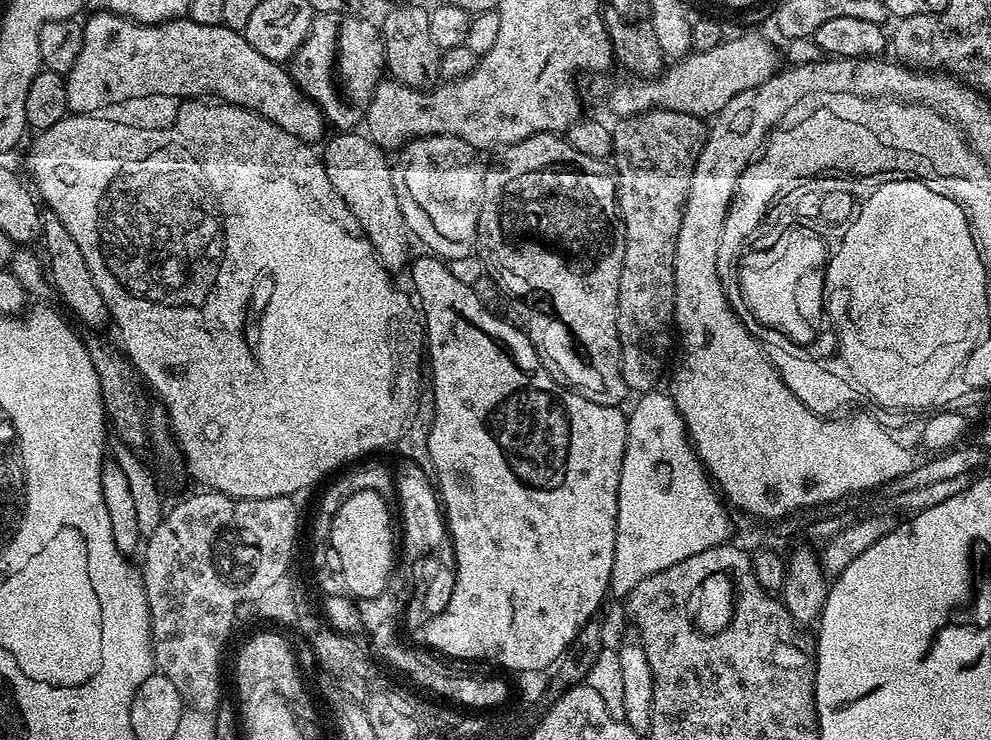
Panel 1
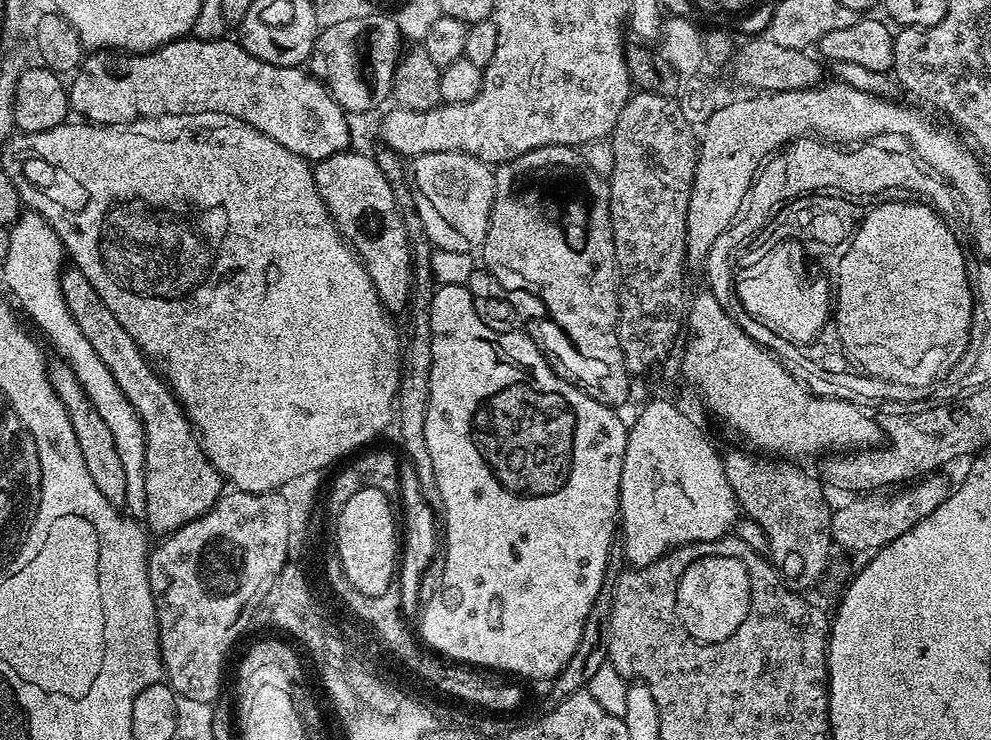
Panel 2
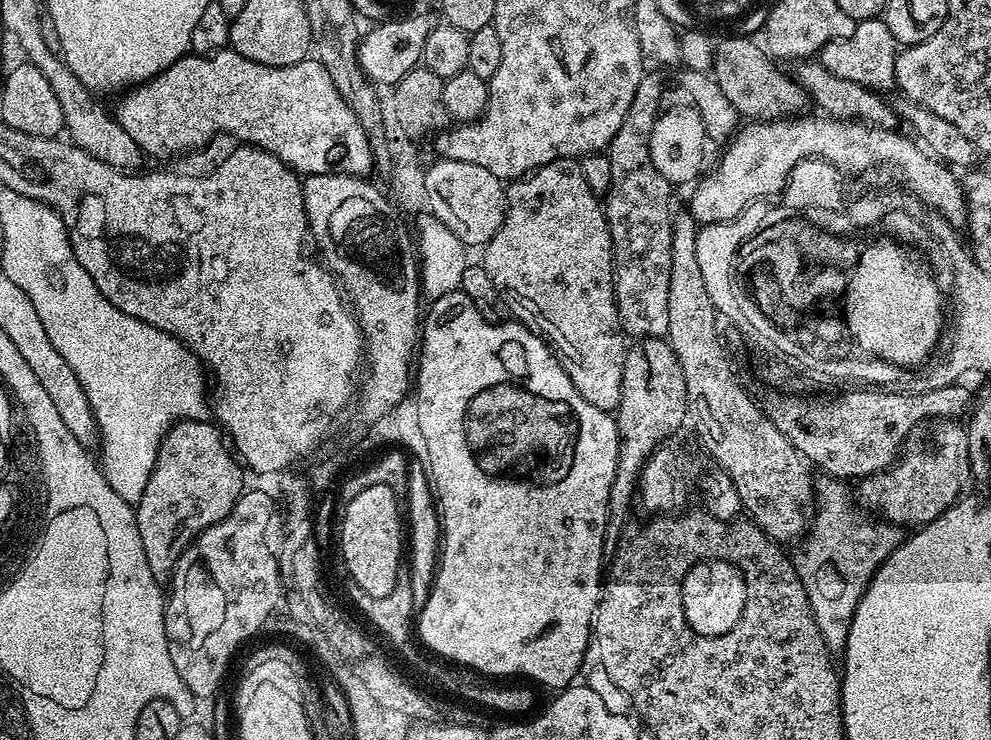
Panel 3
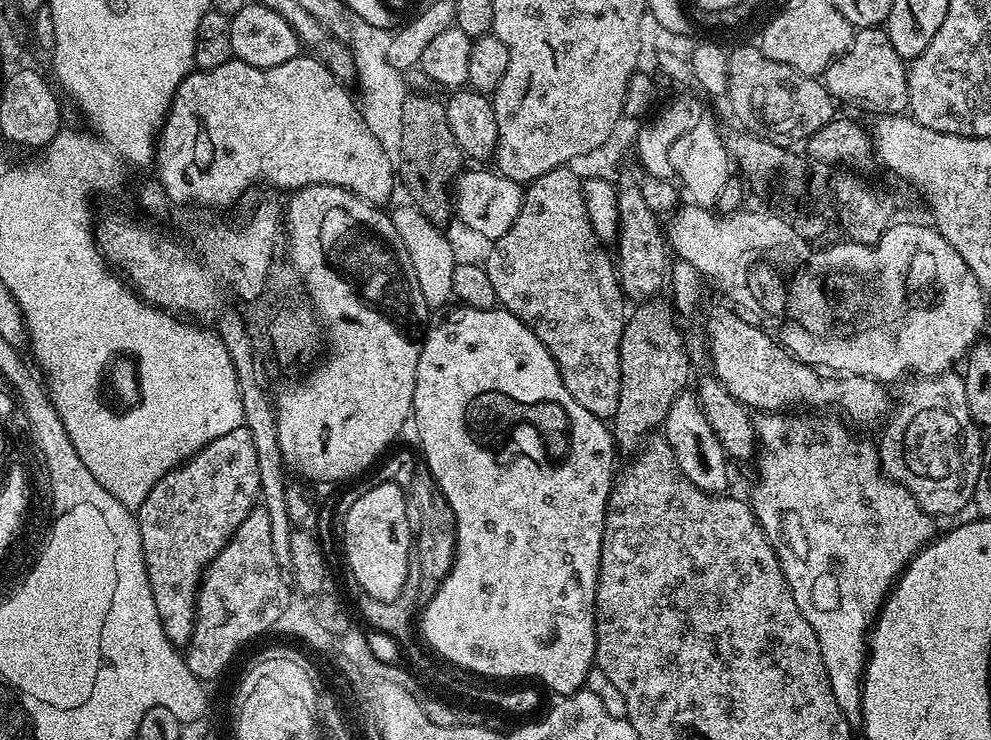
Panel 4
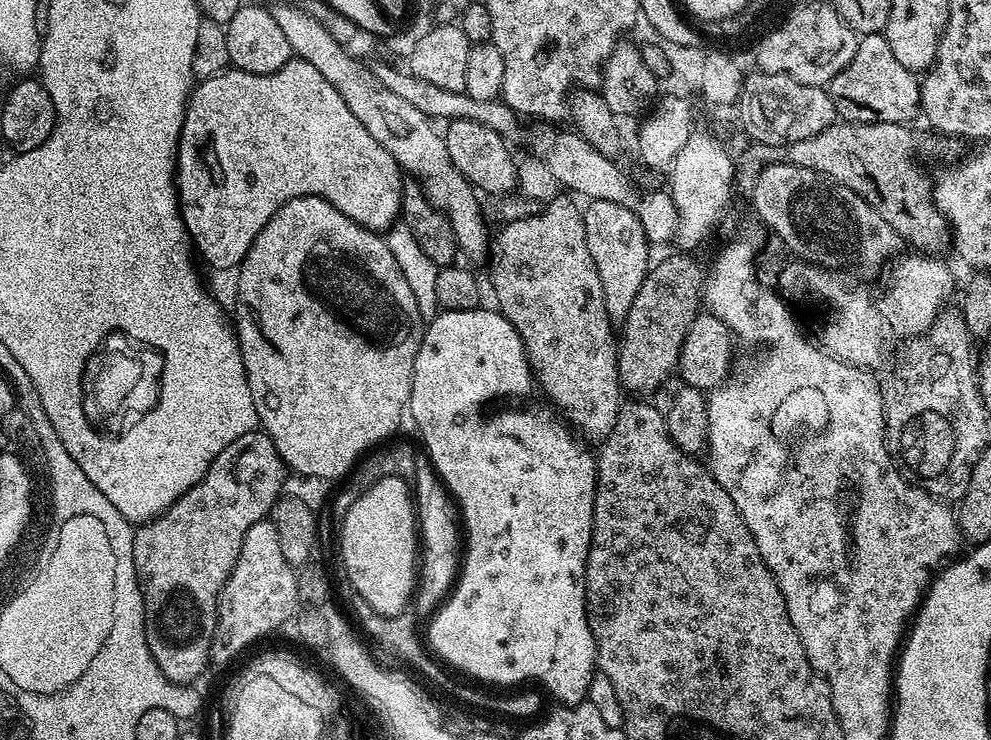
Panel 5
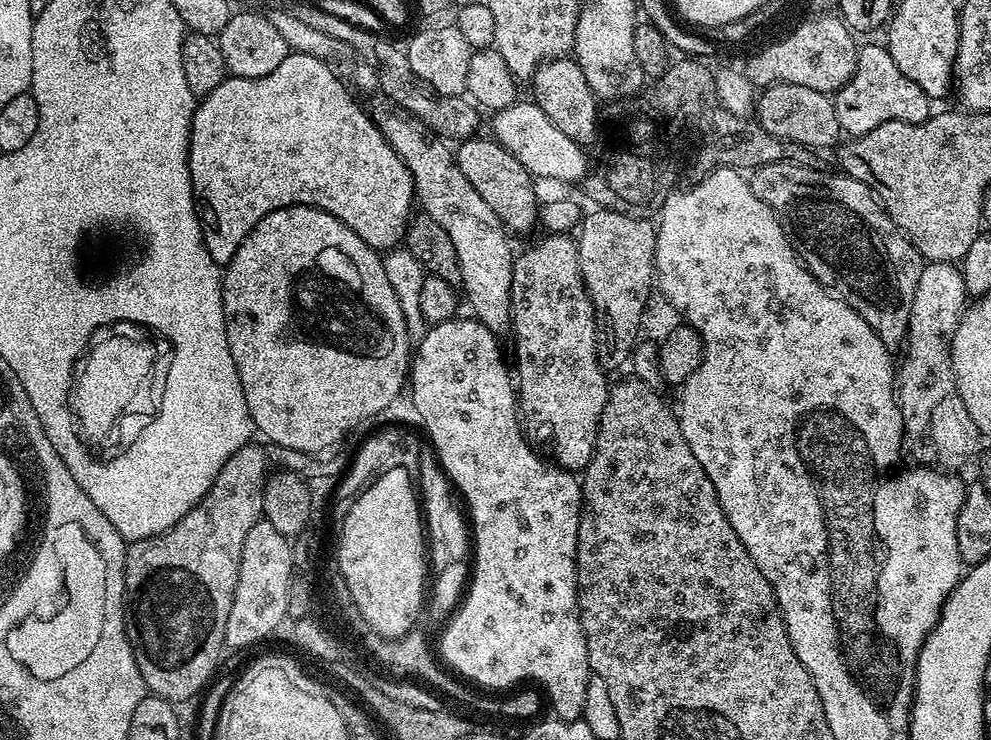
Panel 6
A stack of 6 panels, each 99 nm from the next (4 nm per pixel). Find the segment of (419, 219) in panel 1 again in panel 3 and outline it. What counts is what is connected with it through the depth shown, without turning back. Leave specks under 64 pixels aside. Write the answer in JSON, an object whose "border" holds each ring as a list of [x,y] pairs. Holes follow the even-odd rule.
{"border":[[[437,159],[423,173],[423,188],[426,190],[427,211],[438,217],[464,245],[483,246],[494,238],[498,226],[504,221],[506,192],[502,182],[490,170],[474,166],[470,162],[454,162]]]}

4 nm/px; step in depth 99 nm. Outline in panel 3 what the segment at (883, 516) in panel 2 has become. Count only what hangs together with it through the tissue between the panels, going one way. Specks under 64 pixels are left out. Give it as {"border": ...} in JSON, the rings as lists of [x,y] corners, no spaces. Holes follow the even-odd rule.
{"border":[[[952,418],[941,419],[932,426],[928,440],[922,441],[920,448],[905,447],[898,457],[899,462],[884,472],[864,477],[855,485],[861,502],[881,512],[883,519],[893,526],[929,524],[955,504],[967,489],[964,487],[972,476],[967,427]]]}

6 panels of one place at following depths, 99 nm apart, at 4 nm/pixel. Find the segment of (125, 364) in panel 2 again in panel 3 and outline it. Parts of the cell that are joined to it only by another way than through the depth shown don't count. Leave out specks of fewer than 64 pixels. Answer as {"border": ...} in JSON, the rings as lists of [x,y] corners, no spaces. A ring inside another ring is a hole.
{"border":[[[181,419],[168,429],[150,482],[146,482],[142,498],[134,505],[142,550],[146,550],[146,562],[150,562],[150,570],[157,578],[167,577],[188,545],[234,510],[246,488],[241,461],[234,455],[225,433],[215,423],[206,421]]]}

